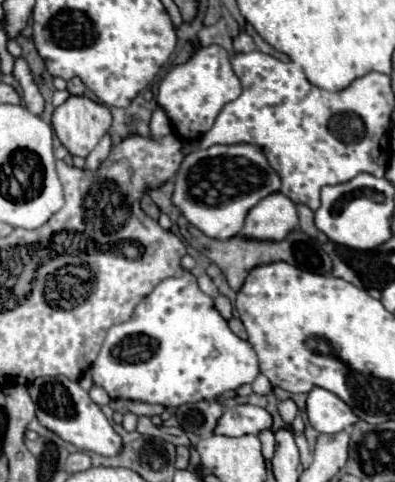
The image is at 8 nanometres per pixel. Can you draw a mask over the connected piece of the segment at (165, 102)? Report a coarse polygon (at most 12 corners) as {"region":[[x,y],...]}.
{"region":[[198,49],[160,83],[158,107],[200,139],[242,93],[228,53]]}

